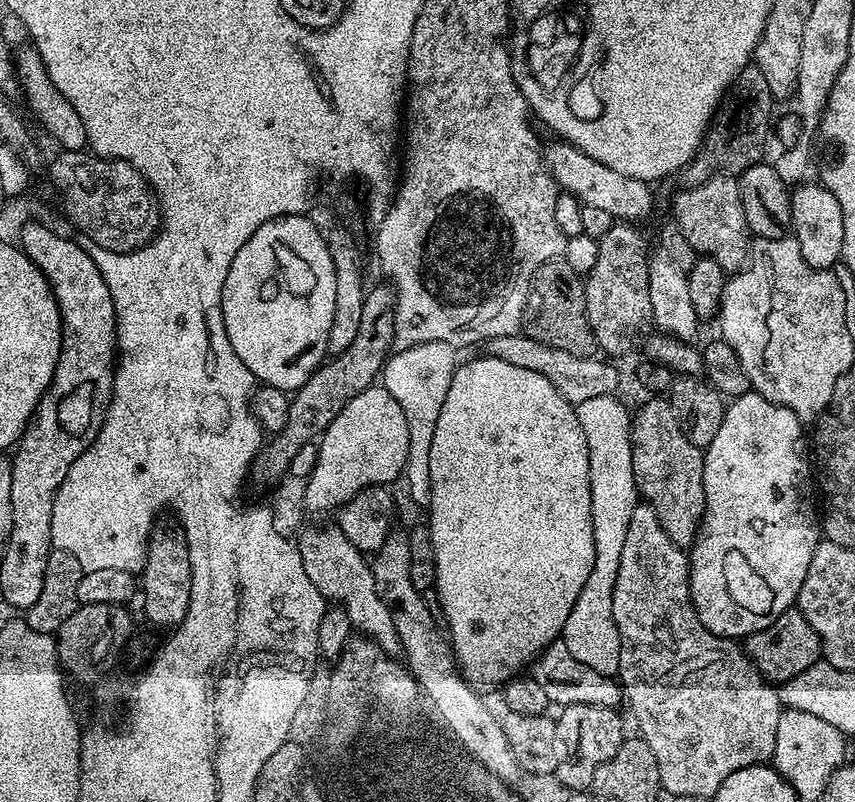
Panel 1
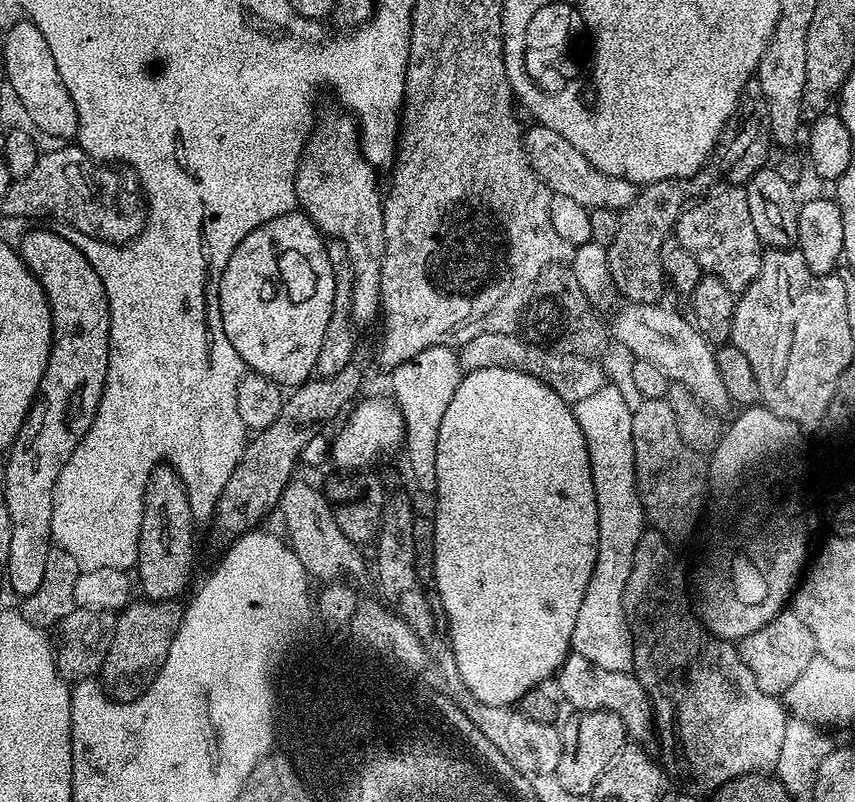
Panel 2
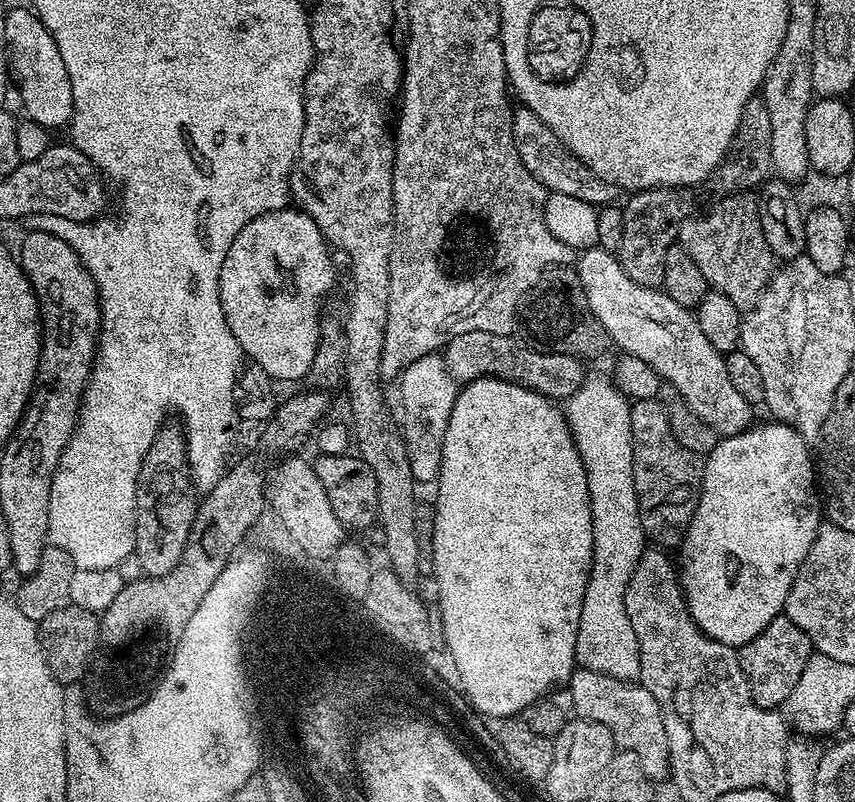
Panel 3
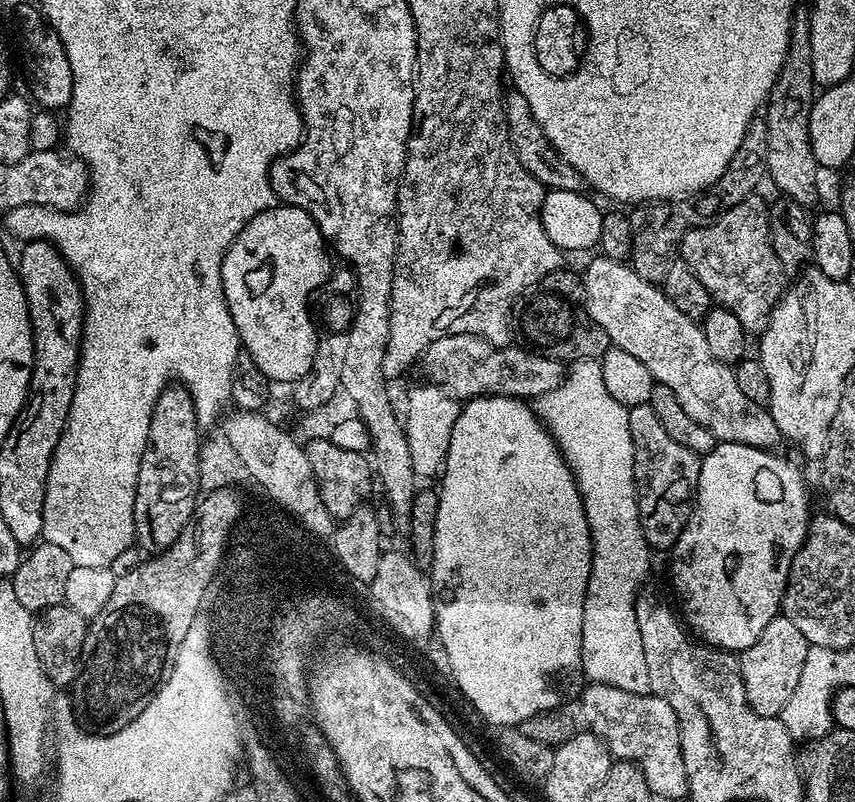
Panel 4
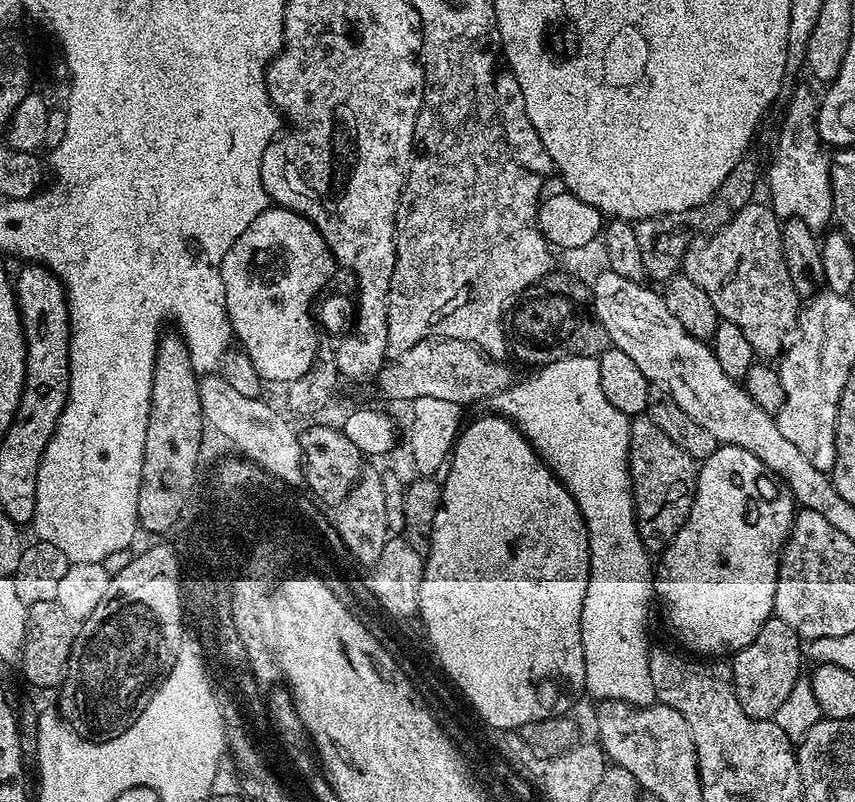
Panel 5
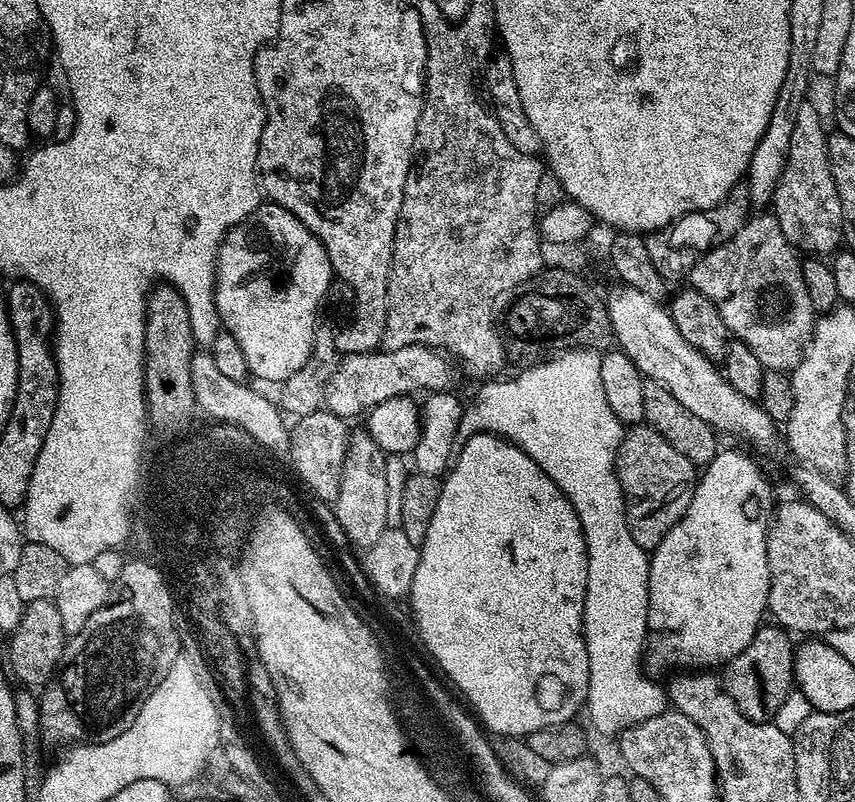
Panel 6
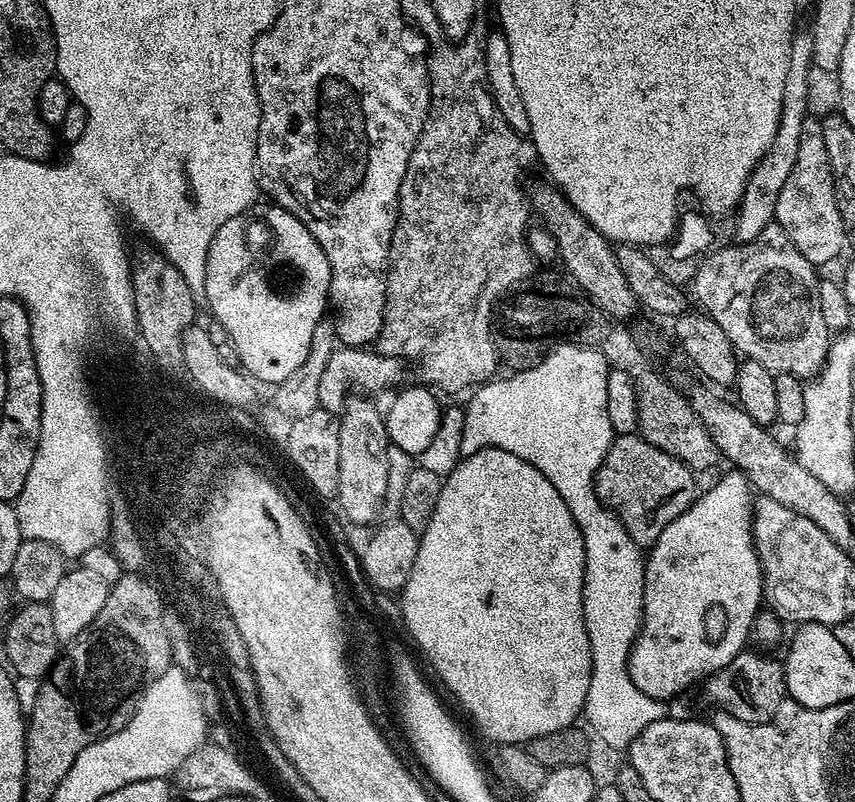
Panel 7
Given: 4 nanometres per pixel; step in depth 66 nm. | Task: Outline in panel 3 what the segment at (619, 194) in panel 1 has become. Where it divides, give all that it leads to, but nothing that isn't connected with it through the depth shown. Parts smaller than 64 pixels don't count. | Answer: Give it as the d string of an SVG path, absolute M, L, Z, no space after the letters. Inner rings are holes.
M517 107L512 114L512 133L514 134L514 146L518 150L518 158L522 158L522 166L538 178L538 182L549 193L568 194L573 198L580 198L593 206L608 206L618 196L618 189L610 182L598 178L594 170L590 170L578 157L570 155L564 143L528 108Z

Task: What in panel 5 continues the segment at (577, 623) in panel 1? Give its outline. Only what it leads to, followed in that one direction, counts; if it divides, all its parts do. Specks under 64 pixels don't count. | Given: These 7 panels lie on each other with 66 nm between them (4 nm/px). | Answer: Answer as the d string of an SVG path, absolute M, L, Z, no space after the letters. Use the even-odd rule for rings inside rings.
M571 356L565 360L554 360L550 364L543 365L539 370L533 371L528 376L532 384L527 384L525 379L521 379L520 381L524 388L517 388L516 386L516 392L512 392L512 400L520 400L520 420L516 423L516 427L518 428L521 424L524 424L520 429L521 432L528 428L528 432L524 437L535 448L537 456L564 483L566 490L574 498L588 531L590 574L588 575L588 585L586 586L586 602L582 602L582 650L584 651L584 661L586 662L584 686L587 695L592 695L593 701L596 702L601 700L621 700L627 704L643 706L657 703L654 682L650 678L650 662L648 661L650 651L650 643L648 644L648 603L653 603L654 600L654 564L653 561L648 561L650 553L645 548L636 525L636 503L632 497L632 476L628 473L628 447L630 446L630 434L632 433L630 417L625 413L620 413L606 400L606 395L602 390L602 382L599 381L599 364L599 359L594 356Z

